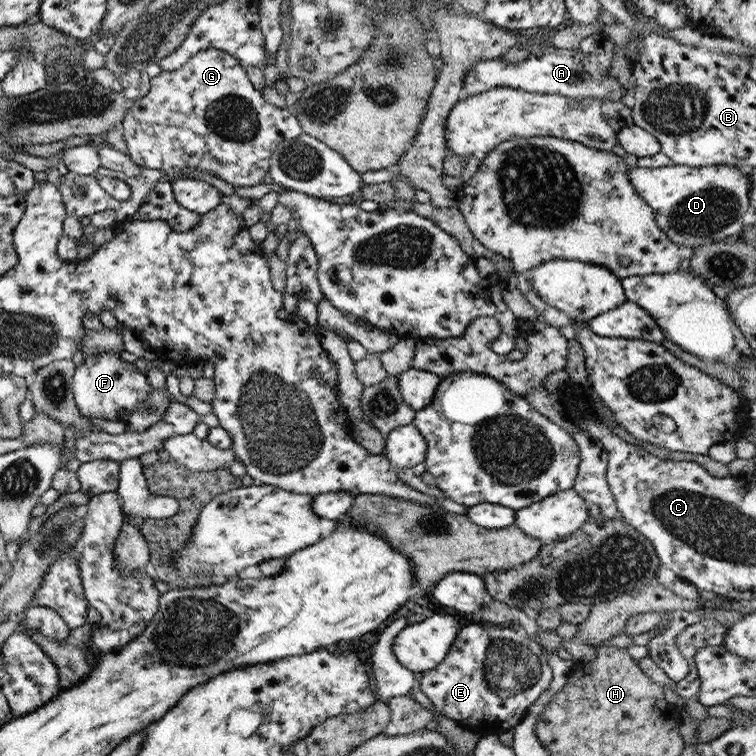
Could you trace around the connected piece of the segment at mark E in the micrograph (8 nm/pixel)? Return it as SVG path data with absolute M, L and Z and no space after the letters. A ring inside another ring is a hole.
M485 623L462 627L453 640L448 654L435 668L424 671L421 677L421 691L431 699L436 710L444 717L454 720L463 728L485 735L499 735L513 730L526 717L528 708L550 686L553 670L547 654L535 640L522 636L508 626L494 626Z

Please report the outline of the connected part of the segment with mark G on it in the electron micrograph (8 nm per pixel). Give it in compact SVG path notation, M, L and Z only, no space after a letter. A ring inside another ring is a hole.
M209 48L194 54L183 64L178 70L168 72L162 71L157 76L150 78L150 90L146 96L138 98L134 102L134 106L126 112L123 116L122 134L126 141L126 148L128 149L127 155L140 167L147 166L148 168L160 169L165 174L171 174L178 178L193 178L194 175L191 173L192 170L200 170L200 172L206 172L206 174L214 174L218 178L222 178L232 184L233 188L236 189L238 186L256 186L256 184L262 184L263 178L269 172L269 166L271 163L271 156L274 149L284 140L292 140L303 133L302 127L298 122L298 119L286 108L277 108L272 104L266 102L263 96L263 92L257 90L252 84L252 81L248 78L245 66L241 65L235 56L228 54L223 50L217 48Z

